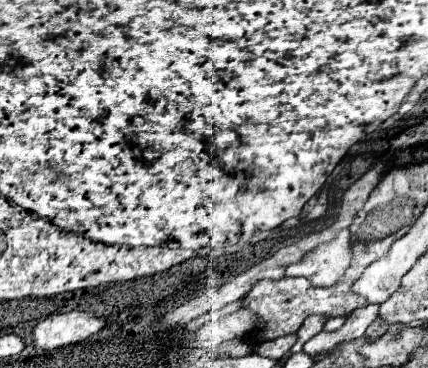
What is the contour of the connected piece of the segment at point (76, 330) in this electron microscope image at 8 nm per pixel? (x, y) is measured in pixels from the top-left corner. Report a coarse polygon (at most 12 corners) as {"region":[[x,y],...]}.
{"region":[[94,312],[52,314],[34,330],[36,350],[54,350],[100,332]]}

